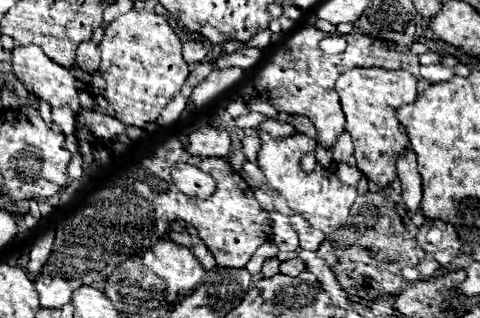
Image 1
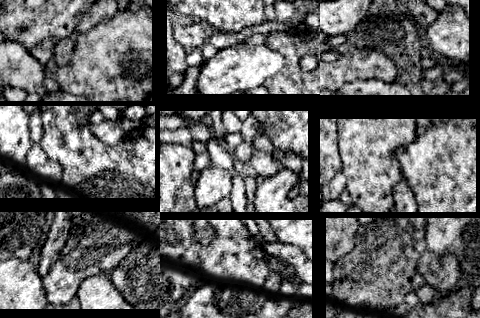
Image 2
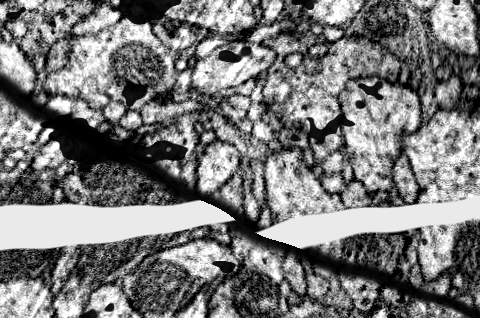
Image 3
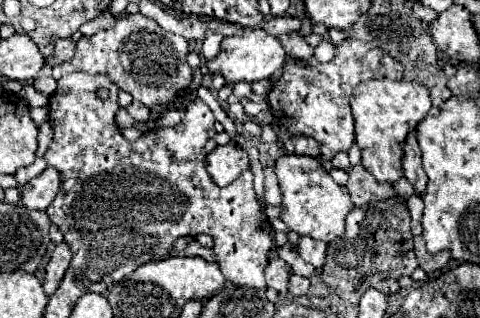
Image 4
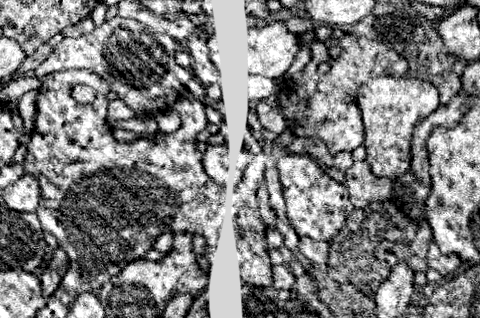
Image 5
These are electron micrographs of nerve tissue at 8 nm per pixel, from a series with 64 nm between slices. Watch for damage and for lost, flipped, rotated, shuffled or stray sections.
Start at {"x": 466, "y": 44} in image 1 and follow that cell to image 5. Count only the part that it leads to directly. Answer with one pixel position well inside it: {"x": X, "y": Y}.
{"x": 460, "y": 33}

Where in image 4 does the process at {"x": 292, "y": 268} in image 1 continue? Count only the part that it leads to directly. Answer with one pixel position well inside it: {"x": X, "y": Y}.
{"x": 299, "y": 286}

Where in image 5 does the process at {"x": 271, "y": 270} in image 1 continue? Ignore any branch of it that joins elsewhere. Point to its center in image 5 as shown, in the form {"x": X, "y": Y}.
{"x": 283, "y": 278}

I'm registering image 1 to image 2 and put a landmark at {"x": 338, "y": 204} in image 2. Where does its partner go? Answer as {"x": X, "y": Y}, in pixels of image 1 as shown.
{"x": 346, "y": 167}

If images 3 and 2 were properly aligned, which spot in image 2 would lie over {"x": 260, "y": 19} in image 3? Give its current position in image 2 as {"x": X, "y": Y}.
{"x": 273, "y": 18}

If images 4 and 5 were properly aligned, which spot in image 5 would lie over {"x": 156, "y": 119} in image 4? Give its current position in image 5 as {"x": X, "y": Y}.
{"x": 145, "y": 119}

